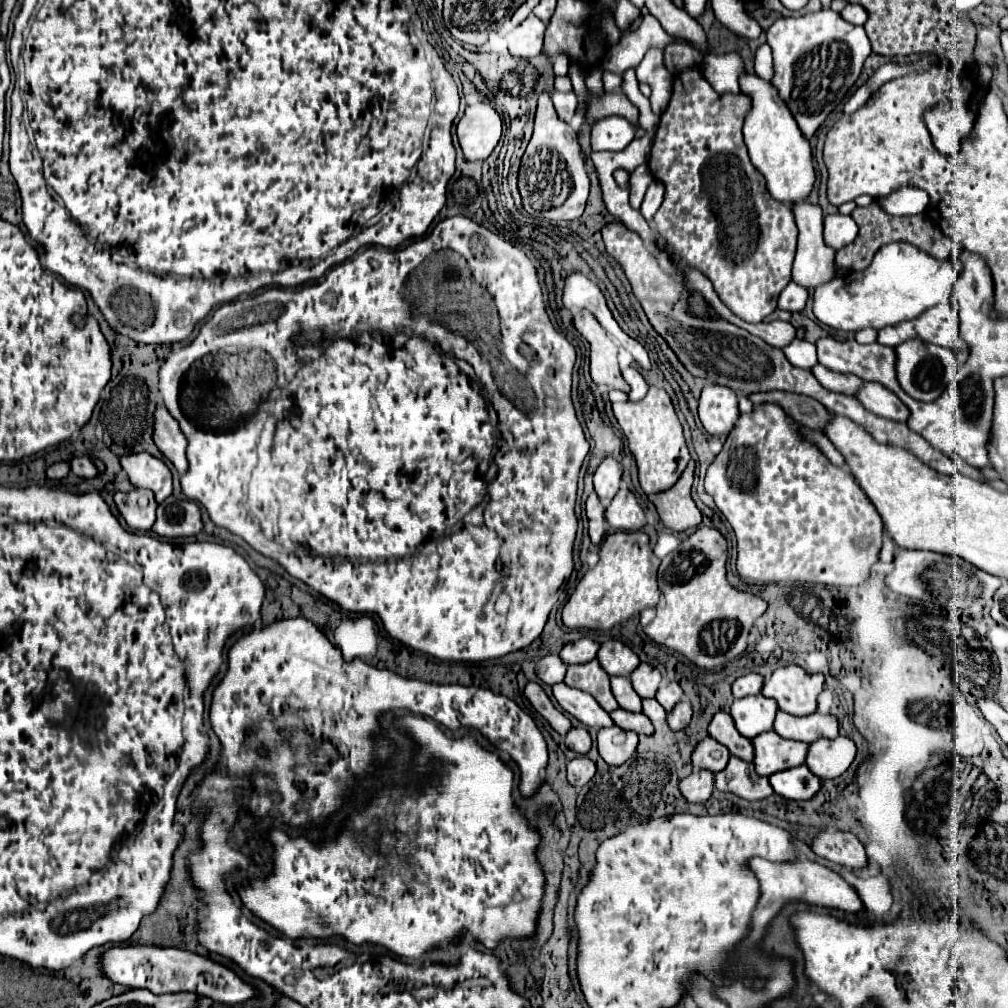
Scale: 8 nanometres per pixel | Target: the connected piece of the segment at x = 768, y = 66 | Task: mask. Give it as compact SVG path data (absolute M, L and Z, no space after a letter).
M762 43L758 49L756 49L756 73L762 77L762 79L768 79L772 77L772 51L766 43Z

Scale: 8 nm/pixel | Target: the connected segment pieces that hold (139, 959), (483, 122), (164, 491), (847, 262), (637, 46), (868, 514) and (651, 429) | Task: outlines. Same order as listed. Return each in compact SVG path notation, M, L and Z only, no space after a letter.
M130 945L130 947L110 947L100 955L100 971L112 983L120 983L132 989L148 989L156 995L162 993L178 993L190 991L198 995L206 995L220 1003L242 1003L246 999L256 997L256 989L244 983L232 969L210 961L208 957L174 949L174 947L146 947L146 945Z
M476 103L466 107L456 125L458 143L468 161L484 161L500 141L502 119L492 105Z
M130 453L120 455L120 465L126 471L130 483L134 487L150 489L158 503L172 495L172 473L164 461L152 457L150 453Z
M870 203L868 207L858 207L854 213L852 213L854 221L858 223L860 231L858 231L858 237L846 245L844 249L840 249L836 253L836 265L838 267L844 267L848 271L862 271L870 265L874 253L884 245L884 243L890 243L890 241L908 241L916 247L920 247L922 251L926 251L928 255L932 255L934 259L948 259L952 255L952 251L956 249L956 243L950 239L950 237L944 237L944 231L940 227L936 227L926 215L916 215L916 217L902 217L902 219L892 219L890 215L886 215L884 211L880 211L878 205Z
M644 15L644 21L642 25L634 31L634 33L628 33L620 39L618 45L614 45L602 59L602 67L610 73L618 73L622 75L626 69L630 67L636 67L648 49L664 49L666 45L670 43L682 43L682 45L688 45L692 47L692 43L684 41L684 39L676 39L672 35L668 35L662 25L656 21L656 17L652 15Z
M758 403L752 407L750 413L740 413L740 421L736 421L736 429L732 435L726 437L722 451L716 455L712 465L706 471L704 489L714 499L716 507L724 513L728 523L732 525L738 541L738 559L736 571L740 577L756 581L756 583L778 583L778 581L800 581L800 583L824 583L824 585L860 585L868 579L872 565L878 561L878 553L882 547L882 519L866 493L860 489L856 479L842 467L836 467L828 461L828 457L802 433L800 427L778 403Z
M650 387L646 397L640 401L626 401L626 403L614 403L612 405L614 415L620 423L620 429L624 431L628 439L628 449L632 451L636 465L638 465L638 479L640 487L646 495L662 493L670 489L686 469L690 461L690 453L684 441L682 425L676 417L674 405L664 389Z

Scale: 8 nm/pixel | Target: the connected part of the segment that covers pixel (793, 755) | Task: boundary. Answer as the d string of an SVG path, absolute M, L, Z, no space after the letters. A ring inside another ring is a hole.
M776 731L760 733L752 739L754 765L758 775L772 775L790 767L804 765L808 745L802 741L790 741L780 737Z

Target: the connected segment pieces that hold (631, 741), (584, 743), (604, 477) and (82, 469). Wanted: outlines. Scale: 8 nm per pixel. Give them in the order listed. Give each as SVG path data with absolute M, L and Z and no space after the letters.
M620 727L598 731L598 751L608 765L622 765L628 761L638 747L638 735Z
M572 727L568 731L568 735L564 737L564 741L566 741L568 749L572 749L576 753L582 753L582 755L586 755L590 751L590 745L592 745L590 733L584 727Z
M606 457L594 473L594 491L598 493L604 505L608 505L618 493L620 479L622 479L622 471L620 471L618 461L614 457Z
M74 457L70 459L70 471L78 477L84 477L84 479L90 479L90 477L96 477L98 471L92 463L90 457Z

